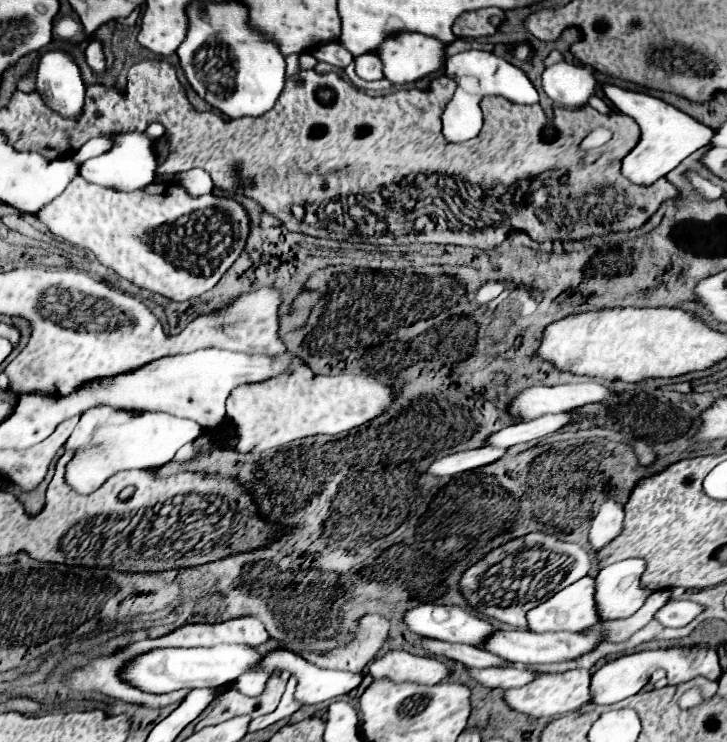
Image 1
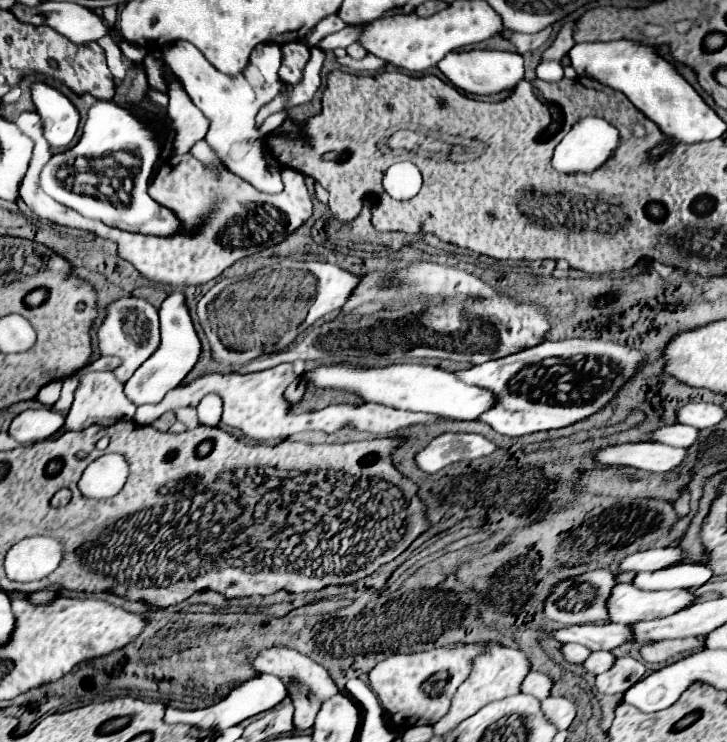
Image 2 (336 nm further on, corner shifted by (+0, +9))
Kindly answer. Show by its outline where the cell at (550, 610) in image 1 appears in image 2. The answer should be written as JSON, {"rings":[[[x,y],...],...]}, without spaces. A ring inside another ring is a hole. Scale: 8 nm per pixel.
{"rings":[[[616,583],[608,595],[606,611],[612,623],[634,623],[644,619],[666,617],[692,603],[694,595],[688,589],[672,591],[642,591],[628,583]]]}

